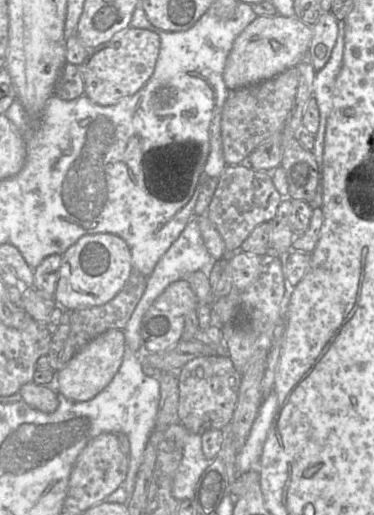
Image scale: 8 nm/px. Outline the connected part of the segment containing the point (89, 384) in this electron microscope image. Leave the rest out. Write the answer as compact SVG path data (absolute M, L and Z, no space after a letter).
M109 329L86 344L64 368L56 371L53 386L73 401L89 401L111 382L120 368L126 350L124 331Z

